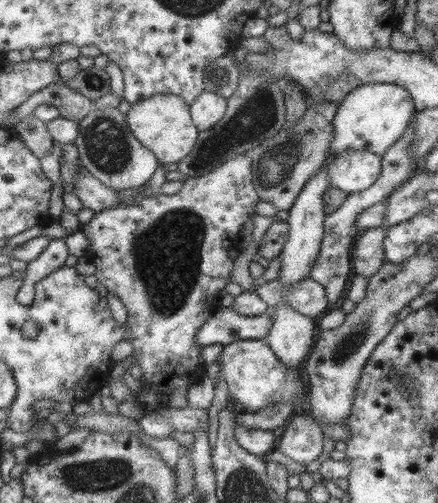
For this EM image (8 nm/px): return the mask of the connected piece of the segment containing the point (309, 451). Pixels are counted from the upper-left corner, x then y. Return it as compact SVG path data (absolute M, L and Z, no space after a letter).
M297 415L285 427L275 449L293 462L307 466L321 455L323 437L321 427L310 415Z

